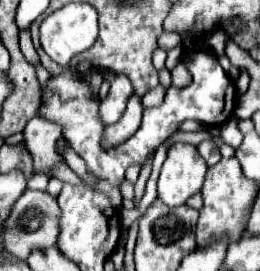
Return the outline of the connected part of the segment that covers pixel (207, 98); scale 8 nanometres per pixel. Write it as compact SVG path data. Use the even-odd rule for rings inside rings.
M194 52L188 58L188 70L194 78L192 84L186 88L174 88L174 86L168 88L164 104L158 108L146 108L142 126L138 128L138 132L114 150L104 150L100 146L104 124L98 118L98 102L92 98L88 80L74 78L70 70L66 70L58 78L50 78L48 90L44 90L44 94L42 94L44 104L40 108L40 116L46 120L52 120L52 122L58 122L62 126L62 136L66 138L70 148L74 148L74 152L86 160L90 172L94 172L100 178L108 178L114 186L118 186L120 180L124 178L126 168L130 164L144 164L148 154L152 150L156 150L170 134L174 134L180 122L196 120L200 124L214 126L220 120L224 122L226 118L232 116L236 88L230 82L230 78L226 80L226 72L218 64L218 60L212 54ZM226 98L228 98L228 108L226 108Z

